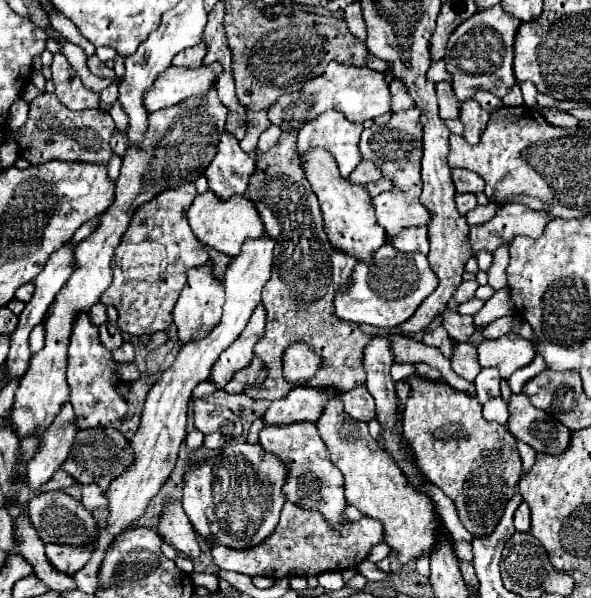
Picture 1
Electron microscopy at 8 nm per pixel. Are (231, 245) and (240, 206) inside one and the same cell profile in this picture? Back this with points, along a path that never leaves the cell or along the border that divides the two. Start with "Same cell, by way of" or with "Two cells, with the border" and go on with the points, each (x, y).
Same cell, by way of (231, 226)

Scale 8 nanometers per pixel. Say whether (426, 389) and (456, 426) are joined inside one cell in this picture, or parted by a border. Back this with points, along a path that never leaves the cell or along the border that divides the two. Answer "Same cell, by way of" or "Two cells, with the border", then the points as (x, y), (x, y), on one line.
Same cell, by way of (436, 419)

